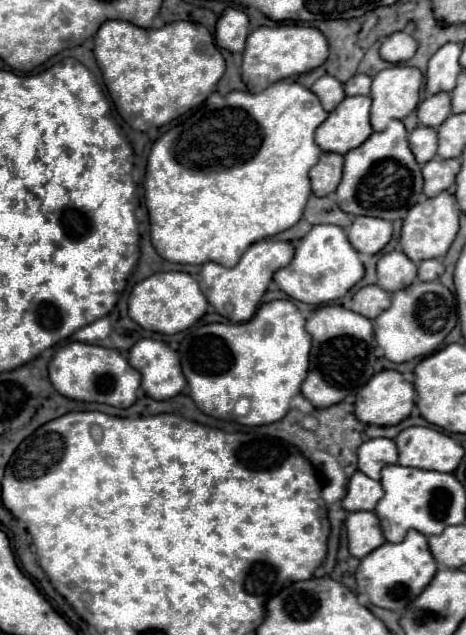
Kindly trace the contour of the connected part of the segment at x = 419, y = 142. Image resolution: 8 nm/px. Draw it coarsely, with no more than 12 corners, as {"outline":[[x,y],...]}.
{"outline":[[420,125],[408,135],[420,165],[436,157],[436,129]]}

